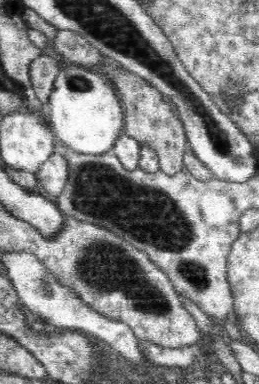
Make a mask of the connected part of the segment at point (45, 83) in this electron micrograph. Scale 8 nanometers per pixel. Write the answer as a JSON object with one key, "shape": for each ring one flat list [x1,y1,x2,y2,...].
{"shape":[[51,53,41,54,30,65,30,78,36,96,48,104,50,93,60,70,58,62]]}

